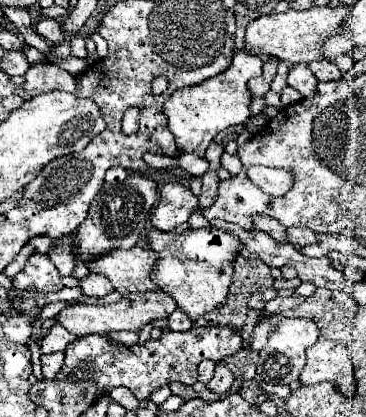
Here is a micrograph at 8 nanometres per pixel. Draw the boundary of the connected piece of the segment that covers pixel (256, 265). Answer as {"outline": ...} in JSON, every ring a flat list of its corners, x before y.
{"outline":[[238,256,234,260,234,276,224,308,218,308,216,312,210,312,204,318,210,320,212,324,224,324,240,330,246,322,250,296,260,288,272,288,272,286,274,286,274,278,270,274,268,264,264,264,256,256,250,258]]}

